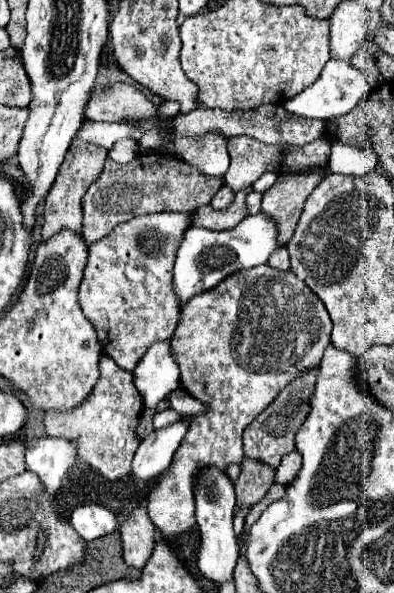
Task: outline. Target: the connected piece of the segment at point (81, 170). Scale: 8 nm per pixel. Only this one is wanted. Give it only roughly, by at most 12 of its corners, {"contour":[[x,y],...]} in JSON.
{"contour":[[73,139],[45,197],[43,241],[81,231],[107,149]]}

